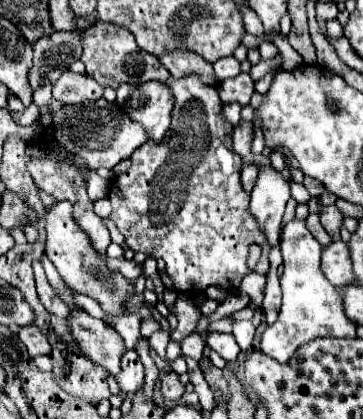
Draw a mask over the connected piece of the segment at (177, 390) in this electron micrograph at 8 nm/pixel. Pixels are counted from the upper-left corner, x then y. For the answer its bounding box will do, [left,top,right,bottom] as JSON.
[162,372,184,402]

